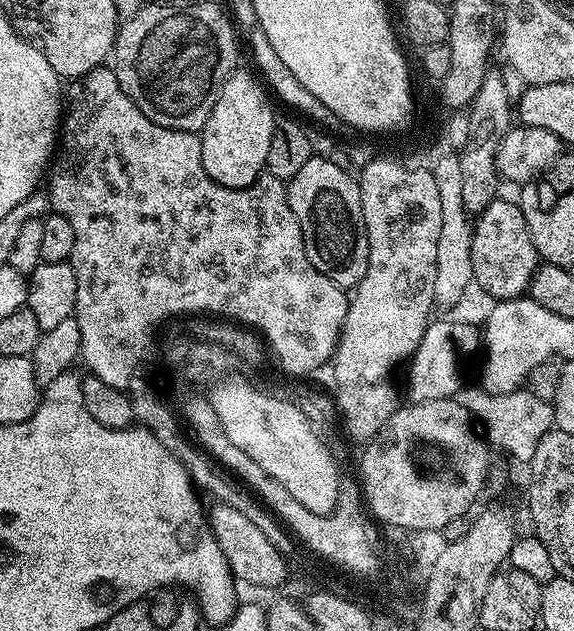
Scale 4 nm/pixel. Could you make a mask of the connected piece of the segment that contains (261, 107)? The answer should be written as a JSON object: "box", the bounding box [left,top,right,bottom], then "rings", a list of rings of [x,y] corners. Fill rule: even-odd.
{"box":[199,70,277,187],"rings":[[[233,70],[220,86],[214,109],[210,109],[204,130],[199,132],[202,165],[209,177],[223,187],[248,187],[260,178],[266,168],[266,153],[270,153],[270,137],[277,121],[277,116],[272,115],[273,100],[265,84],[251,70],[240,70]]]}

